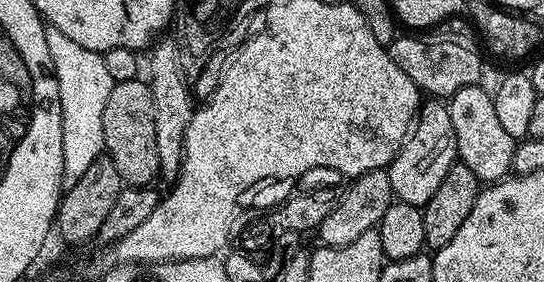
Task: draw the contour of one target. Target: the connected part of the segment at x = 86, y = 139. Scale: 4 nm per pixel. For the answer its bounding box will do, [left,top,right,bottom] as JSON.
[47,25,114,187]

